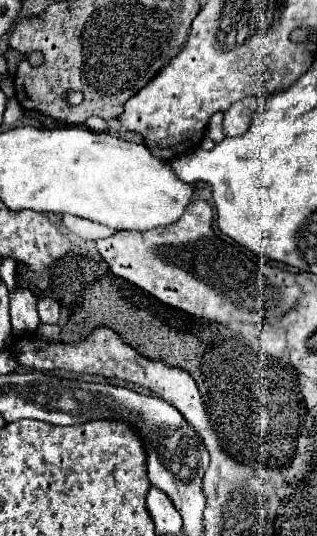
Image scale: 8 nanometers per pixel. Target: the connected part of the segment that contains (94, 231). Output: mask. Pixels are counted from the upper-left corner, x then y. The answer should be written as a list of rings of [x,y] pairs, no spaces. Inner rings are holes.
[[[64,216],[62,224],[76,236],[80,236],[82,240],[100,240],[110,236],[112,232],[118,232],[118,228],[110,228],[110,226],[102,226],[98,222],[86,220],[86,218],[76,218],[76,216]]]

